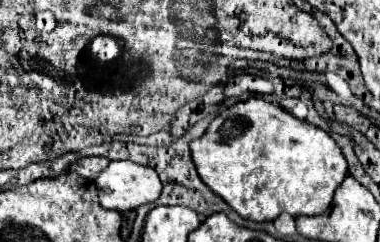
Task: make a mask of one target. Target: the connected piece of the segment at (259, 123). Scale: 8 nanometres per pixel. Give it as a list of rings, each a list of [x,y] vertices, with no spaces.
[[[263,97],[237,101],[219,113],[209,125],[209,131],[191,143],[191,159],[201,181],[225,203],[229,203],[233,211],[251,221],[275,221],[281,213],[289,213],[293,217],[321,215],[331,207],[335,189],[347,177],[345,157],[323,129],[295,119],[291,113],[265,101]]]

